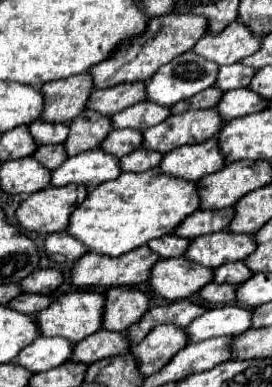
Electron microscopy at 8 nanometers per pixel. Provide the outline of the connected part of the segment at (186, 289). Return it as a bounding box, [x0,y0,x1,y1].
[150,257,212,301]

